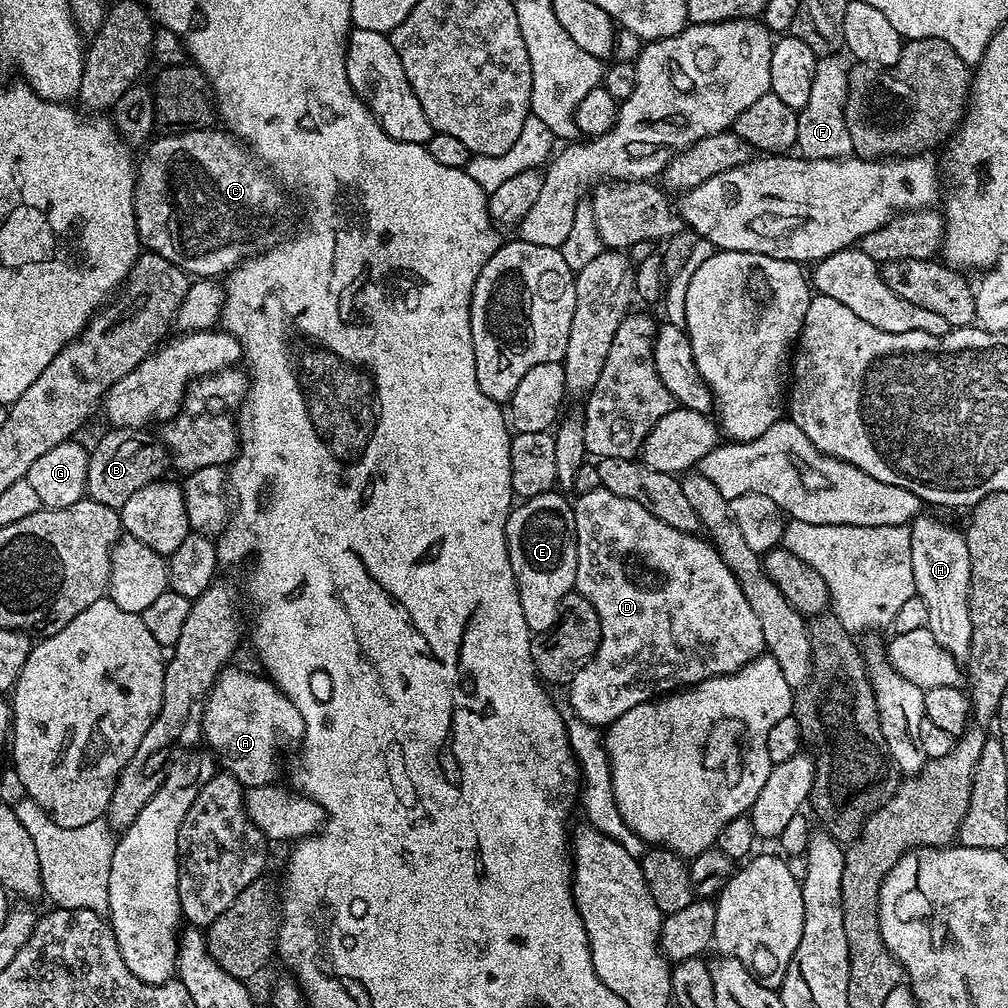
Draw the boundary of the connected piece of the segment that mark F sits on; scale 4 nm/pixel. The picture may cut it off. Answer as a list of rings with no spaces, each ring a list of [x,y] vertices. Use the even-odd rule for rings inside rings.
[[[829,54],[817,59],[810,99],[798,110],[796,148],[806,160],[838,160],[853,155],[850,130],[846,130],[844,117],[849,65],[843,64],[840,58],[839,55]]]

